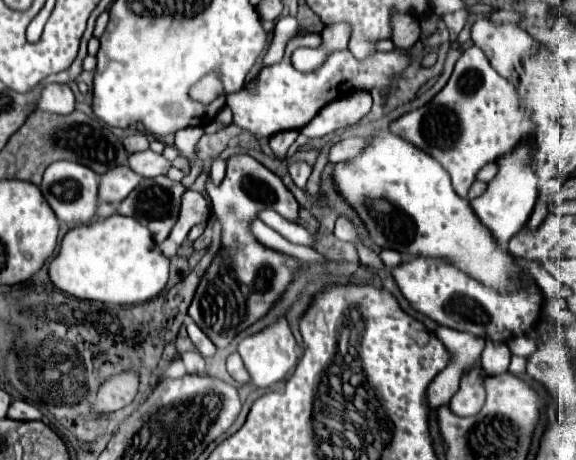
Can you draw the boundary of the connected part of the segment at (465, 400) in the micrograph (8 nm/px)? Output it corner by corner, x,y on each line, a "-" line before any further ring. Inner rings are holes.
471,370
461,378
459,392
451,398
451,410
459,416
471,416
477,414
485,402
485,392
481,386
485,372
483,370

